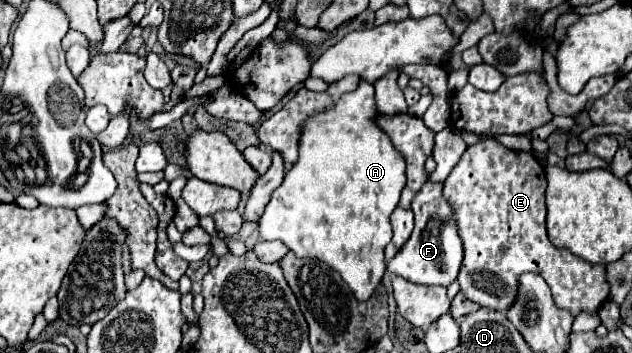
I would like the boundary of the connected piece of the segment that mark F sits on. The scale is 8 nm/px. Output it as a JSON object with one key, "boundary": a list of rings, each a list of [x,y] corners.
{"boundary":[[[427,181],[425,187],[421,187],[421,191],[415,195],[411,211],[415,213],[415,229],[409,241],[387,263],[387,269],[419,285],[447,287],[451,281],[457,279],[457,271],[463,259],[463,247],[457,235],[457,227],[453,225],[453,213],[449,211],[449,203],[445,203],[441,195],[441,185]]]}

